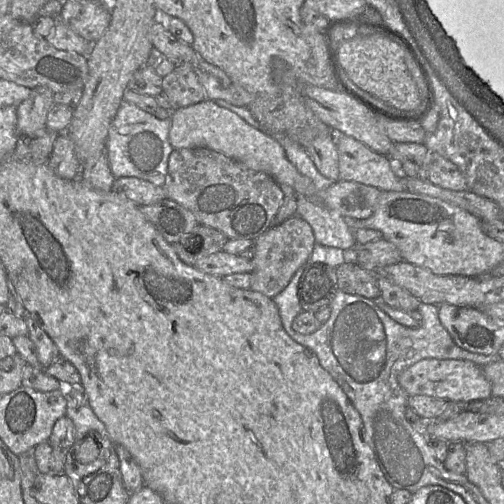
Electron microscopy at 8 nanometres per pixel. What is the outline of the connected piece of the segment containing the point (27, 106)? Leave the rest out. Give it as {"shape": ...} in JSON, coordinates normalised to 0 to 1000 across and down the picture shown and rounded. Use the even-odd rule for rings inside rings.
{"shape":[[[89,173],[63,177],[62,188],[34,210],[34,252],[40,270],[71,274],[93,254],[93,232],[113,204],[115,188]]]}

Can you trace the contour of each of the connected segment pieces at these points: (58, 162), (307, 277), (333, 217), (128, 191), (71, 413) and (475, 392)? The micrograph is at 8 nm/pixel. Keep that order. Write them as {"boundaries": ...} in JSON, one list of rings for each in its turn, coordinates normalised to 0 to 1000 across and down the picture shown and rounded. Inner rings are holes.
{"boundaries":[[[[135,264],[117,266],[97,312],[105,339],[129,357],[161,355],[163,325],[153,313],[149,290]]],[[[609,518],[591,569],[591,591],[603,617],[627,621],[653,607],[669,571],[667,532],[637,520]]],[[[585,385],[585,395],[587,427],[615,444],[627,482],[679,496],[704,488],[704,456],[692,446],[694,435],[679,431],[629,401],[615,399],[597,385]]],[[[270,351],[228,355],[224,377],[242,383],[276,411],[302,407],[329,395],[329,383],[321,369],[310,369]]],[[[129,776],[133,794],[131,825],[147,841],[147,865],[151,875],[165,875],[175,865],[187,865],[187,871],[202,871],[210,865],[210,847],[194,831],[183,810],[173,804],[157,804],[139,782]]],[[[843,710],[804,730],[790,746],[796,770],[812,784],[845,784],[929,802],[972,790],[974,762],[956,728],[933,714]]]]}

